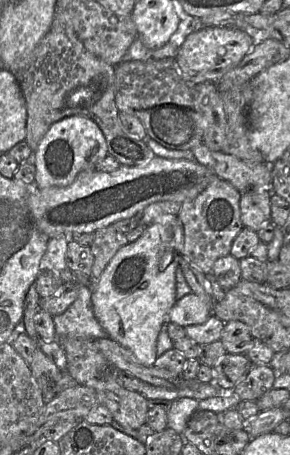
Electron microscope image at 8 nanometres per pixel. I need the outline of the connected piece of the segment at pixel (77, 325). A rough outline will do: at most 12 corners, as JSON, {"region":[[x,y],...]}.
{"region":[[92,292],[53,316],[57,338],[109,338],[95,317]]}

